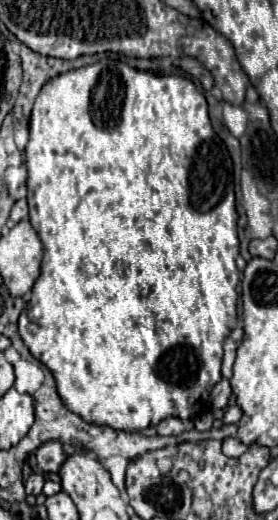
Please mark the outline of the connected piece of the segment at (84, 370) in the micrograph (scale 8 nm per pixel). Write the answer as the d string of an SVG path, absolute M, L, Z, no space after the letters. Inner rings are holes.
M102 58L90 66L58 74L58 78L52 78L42 86L30 114L30 140L24 148L24 160L28 168L30 224L42 240L44 260L42 272L32 288L32 298L26 306L28 318L20 318L18 328L32 356L52 372L66 408L80 414L90 424L106 424L114 430L142 430L156 426L170 416L194 418L204 414L208 410L210 390L222 378L222 344L236 326L236 286L240 282L240 272L236 268L240 242L236 234L238 214L232 158L226 144L218 142L218 136L212 130L206 98L196 90L190 78L178 74L160 76L148 70L134 70L122 60L110 62Z

